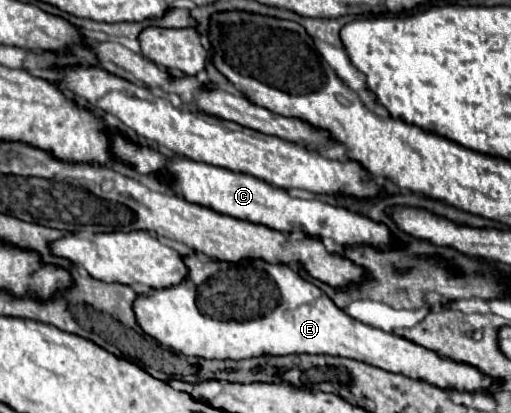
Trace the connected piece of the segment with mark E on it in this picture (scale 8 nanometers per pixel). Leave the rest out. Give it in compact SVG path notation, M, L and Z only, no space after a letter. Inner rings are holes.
M185 258L185 264L189 266L191 272L179 286L173 286L167 290L151 290L149 294L139 296L133 304L139 326L149 336L173 348L179 354L217 358L217 360L245 360L245 358L255 358L265 354L271 354L271 356L329 354L329 356L345 356L345 358L361 360L371 366L389 370L395 374L403 374L413 380L423 380L443 390L457 390L463 394L489 394L489 388L495 384L495 378L483 374L479 368L471 364L455 362L411 340L405 340L397 334L383 332L379 328L353 320L349 314L339 310L315 284L301 278L297 270L289 266L265 264L263 260L249 260L239 264L229 264L229 262L203 264L197 258Z

